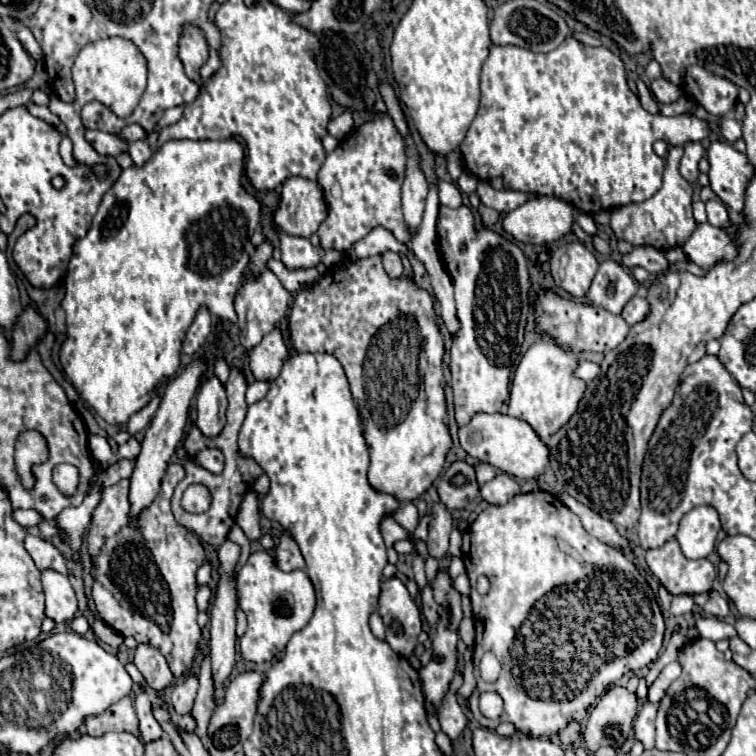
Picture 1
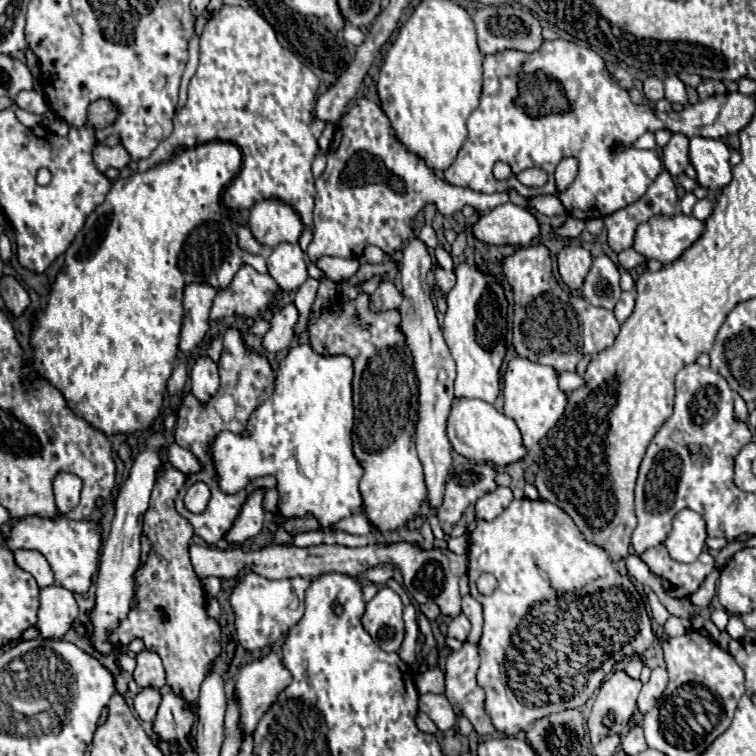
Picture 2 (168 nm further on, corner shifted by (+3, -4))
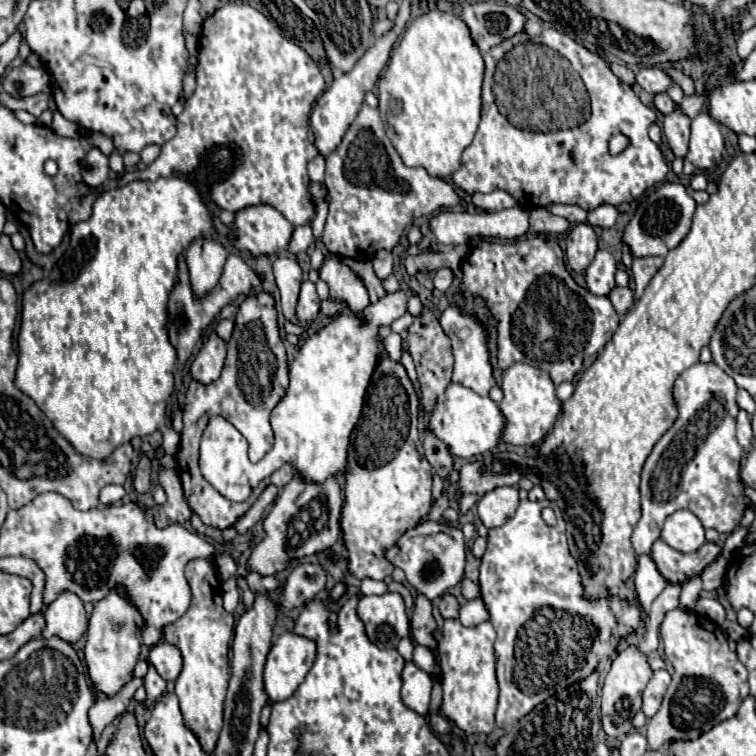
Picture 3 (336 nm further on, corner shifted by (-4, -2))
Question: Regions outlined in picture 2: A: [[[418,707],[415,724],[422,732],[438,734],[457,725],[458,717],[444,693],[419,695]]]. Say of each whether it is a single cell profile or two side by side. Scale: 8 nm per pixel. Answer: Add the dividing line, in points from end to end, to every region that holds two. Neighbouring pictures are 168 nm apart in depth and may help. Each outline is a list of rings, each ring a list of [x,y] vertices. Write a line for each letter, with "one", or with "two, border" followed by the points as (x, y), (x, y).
A: two, border (419, 709), (433, 721), (439, 731)

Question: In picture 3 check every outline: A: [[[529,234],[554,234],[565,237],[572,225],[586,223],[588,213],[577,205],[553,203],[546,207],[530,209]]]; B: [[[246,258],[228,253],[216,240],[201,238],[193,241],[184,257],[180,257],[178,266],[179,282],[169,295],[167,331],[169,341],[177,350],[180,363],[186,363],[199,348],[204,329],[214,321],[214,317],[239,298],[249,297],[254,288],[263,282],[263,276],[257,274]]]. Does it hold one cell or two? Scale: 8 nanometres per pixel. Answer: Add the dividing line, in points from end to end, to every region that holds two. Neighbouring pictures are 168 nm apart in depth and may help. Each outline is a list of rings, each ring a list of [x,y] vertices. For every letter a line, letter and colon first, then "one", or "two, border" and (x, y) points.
A: two, border (546, 206), (551, 213), (565, 217), (572, 224)
B: two, border (228, 253), (220, 278), (212, 290), (202, 298), (196, 298), (192, 294), (184, 256)

